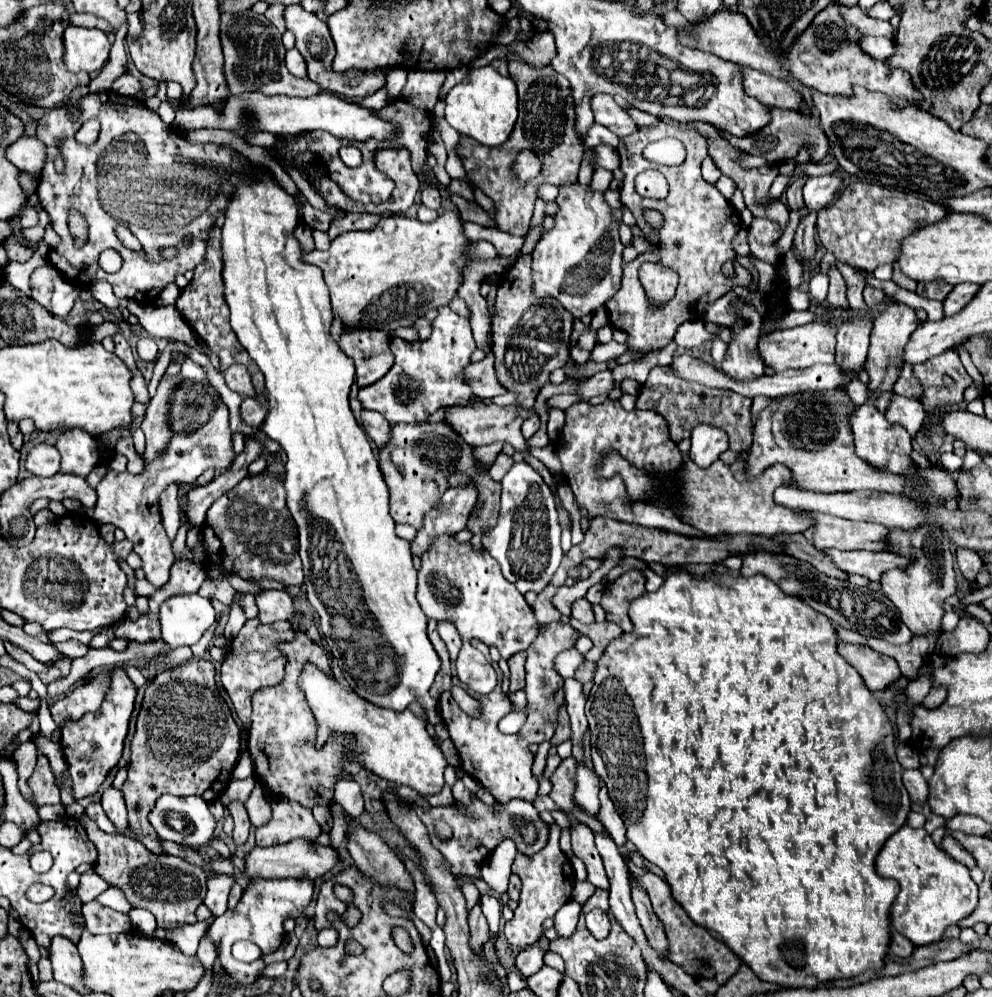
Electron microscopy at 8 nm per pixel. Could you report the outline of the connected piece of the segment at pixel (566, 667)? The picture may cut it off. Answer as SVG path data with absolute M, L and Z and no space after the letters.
M573 647L558 654L554 661L554 667L562 678L572 678L583 662L583 655Z

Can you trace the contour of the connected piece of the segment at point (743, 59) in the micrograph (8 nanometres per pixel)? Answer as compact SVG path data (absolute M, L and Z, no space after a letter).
M830 4L822 12L818 12L810 28L800 32L800 40L792 44L792 52L788 52L788 56L776 56L776 52L768 52L768 48L764 48L764 44L748 24L748 20L742 14L734 14L726 8L716 12L704 24L694 24L692 34L686 32L678 34L682 44L700 48L704 52L720 56L722 60L734 62L744 68L754 68L780 80L782 78L798 80L806 88L824 92L828 96L852 96L852 88L862 86L870 92L886 94L894 108L904 106L920 108L922 104L920 90L914 88L908 72L904 72L902 68L888 66L886 60L872 60L872 56L864 54L864 50L860 48L860 40L864 38L864 34L858 28L844 24L844 18L840 16L840 8L836 8L836 4Z

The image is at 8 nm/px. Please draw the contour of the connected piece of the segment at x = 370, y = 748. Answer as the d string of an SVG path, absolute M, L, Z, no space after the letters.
M304 664L298 688L304 692L304 698L316 718L316 748L322 748L332 734L352 736L356 742L344 744L342 752L346 762L354 762L354 758L358 758L364 770L392 784L406 784L420 794L440 792L440 788L444 786L444 768L448 766L448 762L444 760L436 742L428 736L424 718L412 714L410 710L394 712L376 706L350 688L342 686L334 676L318 670L314 664Z

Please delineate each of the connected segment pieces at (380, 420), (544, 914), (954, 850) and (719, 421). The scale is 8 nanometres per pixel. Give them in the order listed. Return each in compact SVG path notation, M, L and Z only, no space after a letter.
M364 410L362 412L362 428L366 430L368 438L376 444L376 448L384 448L390 442L392 424L388 420L384 420L384 416L380 416L378 412Z
M556 824L550 826L550 838L546 848L542 848L538 854L534 854L530 860L522 854L516 856L512 864L512 872L520 876L522 880L522 896L518 902L518 908L514 910L514 918L506 922L506 940L512 946L526 948L540 940L542 936L542 922L546 918L552 918L570 898L574 888L574 870L570 866L570 860L560 850L560 828Z
M946 834L946 836L942 838L942 848L944 848L954 860L964 862L966 866L976 866L976 864L974 864L974 858L972 858L970 854L966 854L966 852L960 848L960 844L958 844L950 834Z
M668 366L652 368L648 380L642 384L636 398L636 410L654 410L668 422L668 432L672 442L690 438L690 432L698 424L712 424L722 428L730 436L730 450L750 450L752 444L752 420L750 420L752 400L730 390L708 390L694 382L684 382L672 374Z

